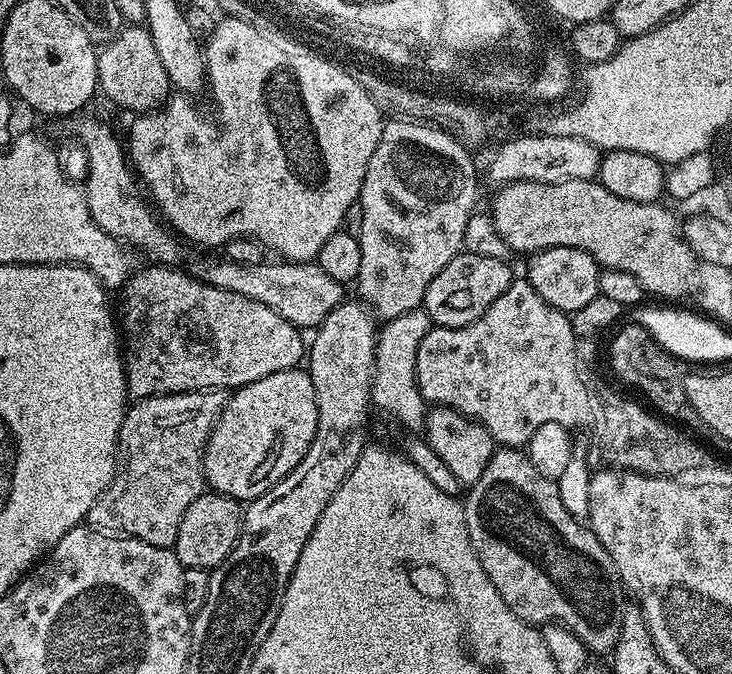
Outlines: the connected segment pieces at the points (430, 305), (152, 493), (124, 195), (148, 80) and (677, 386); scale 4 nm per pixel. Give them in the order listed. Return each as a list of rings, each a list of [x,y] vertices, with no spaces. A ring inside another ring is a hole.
[[[460,251],[430,282],[424,295],[423,309],[433,325],[442,328],[461,328],[486,314],[494,302],[506,291],[514,279],[514,273],[508,269],[508,260],[486,258],[479,254]]]
[[[223,391],[175,392],[165,396],[151,396],[135,401],[124,414],[120,427],[120,447],[116,461],[116,473],[106,490],[90,506],[87,527],[109,534],[130,536],[133,540],[150,542],[150,546],[175,549],[178,526],[189,508],[190,502],[206,490],[204,479],[204,447],[226,403]]]
[[[100,120],[78,121],[76,136],[75,139],[80,147],[88,152],[86,195],[94,222],[106,234],[112,235],[114,239],[131,246],[133,249],[141,248],[152,259],[149,261],[160,266],[179,265],[181,263],[179,261],[181,241],[161,223],[157,213],[150,207],[149,201],[147,199],[144,201],[140,197],[142,188],[130,167],[130,160],[126,155],[125,147],[122,145],[121,137],[119,140]]]
[[[125,26],[113,40],[99,49],[96,58],[96,82],[99,91],[108,100],[131,114],[143,114],[159,108],[170,95],[170,85],[162,58],[154,50],[154,38],[147,27]]]
[[[631,322],[625,324],[625,328],[617,327],[615,329],[616,337],[613,338],[612,345],[609,348],[607,345],[606,348],[606,356],[608,352],[608,360],[612,363],[613,374],[618,379],[633,384],[641,392],[639,395],[657,413],[676,422],[686,419],[687,416],[690,416],[690,412],[686,407],[688,402],[684,389],[686,372],[685,369],[680,369],[681,361],[673,357],[666,349],[660,348],[658,342],[640,324]]]

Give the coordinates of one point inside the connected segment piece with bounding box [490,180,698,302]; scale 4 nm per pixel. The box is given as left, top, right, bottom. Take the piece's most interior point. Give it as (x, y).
(644, 239)

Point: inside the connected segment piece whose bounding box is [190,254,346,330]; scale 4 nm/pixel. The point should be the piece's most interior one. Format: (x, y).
(302, 292)

